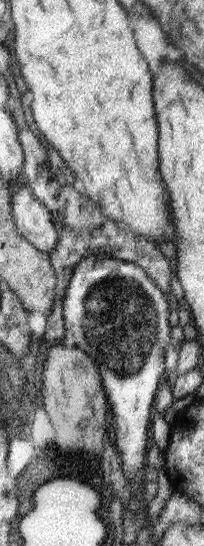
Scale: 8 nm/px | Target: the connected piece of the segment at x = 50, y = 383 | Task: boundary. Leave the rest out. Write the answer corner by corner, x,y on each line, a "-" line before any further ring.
60,342
53,345
51,349
46,352
46,359
42,368
42,403
50,417
50,423
54,428
54,445
57,452
72,453
72,455
79,455
84,460
84,455
94,453
100,457
102,449
104,449
104,423
106,421
106,401
104,391
100,385
100,376
98,375
99,367
83,349
78,346
69,347

